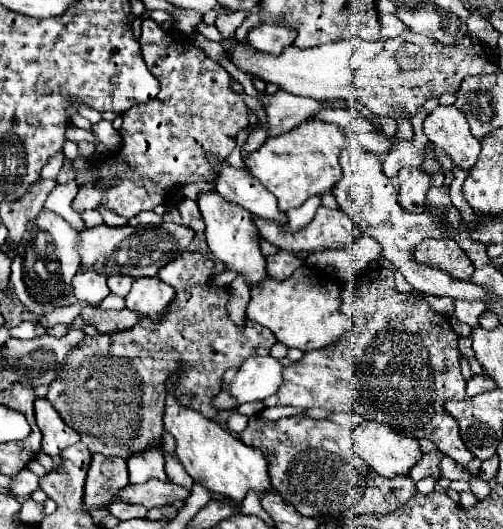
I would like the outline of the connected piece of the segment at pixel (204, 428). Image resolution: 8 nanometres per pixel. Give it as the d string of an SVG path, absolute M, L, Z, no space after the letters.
M181 370L169 374L167 386L167 402L165 402L165 430L171 432L177 440L177 456L187 470L187 474L195 480L205 484L211 492L219 492L229 496L233 502L241 504L245 494L249 490L265 492L271 488L269 474L267 474L267 462L257 448L245 446L239 438L235 438L229 430L225 430L219 422L205 418L199 410L185 406L179 402L177 386L179 386Z

